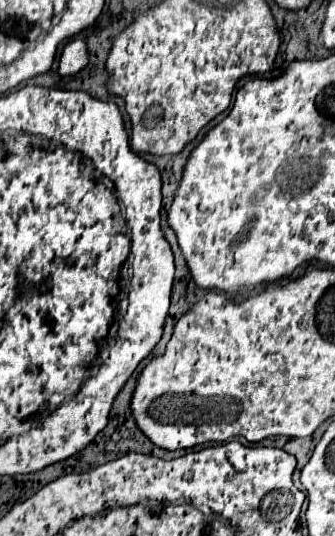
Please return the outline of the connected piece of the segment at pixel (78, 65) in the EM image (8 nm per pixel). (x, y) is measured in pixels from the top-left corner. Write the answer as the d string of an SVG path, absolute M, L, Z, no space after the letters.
M71 39L63 51L61 51L61 57L59 57L59 69L57 73L61 77L67 77L67 75L75 75L79 73L89 61L89 55L87 55L87 47L85 47L85 41L83 39Z

